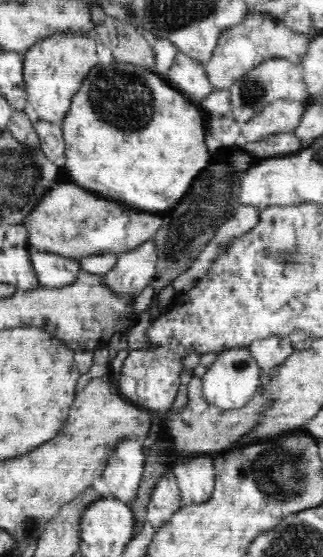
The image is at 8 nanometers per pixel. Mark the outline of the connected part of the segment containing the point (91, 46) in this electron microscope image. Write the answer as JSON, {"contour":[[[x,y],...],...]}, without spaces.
{"contour":[[[66,28],[36,41],[23,54],[23,81],[28,93],[30,112],[42,120],[60,123],[70,106],[70,98],[76,94],[84,77],[98,64],[97,40],[88,30]]]}

